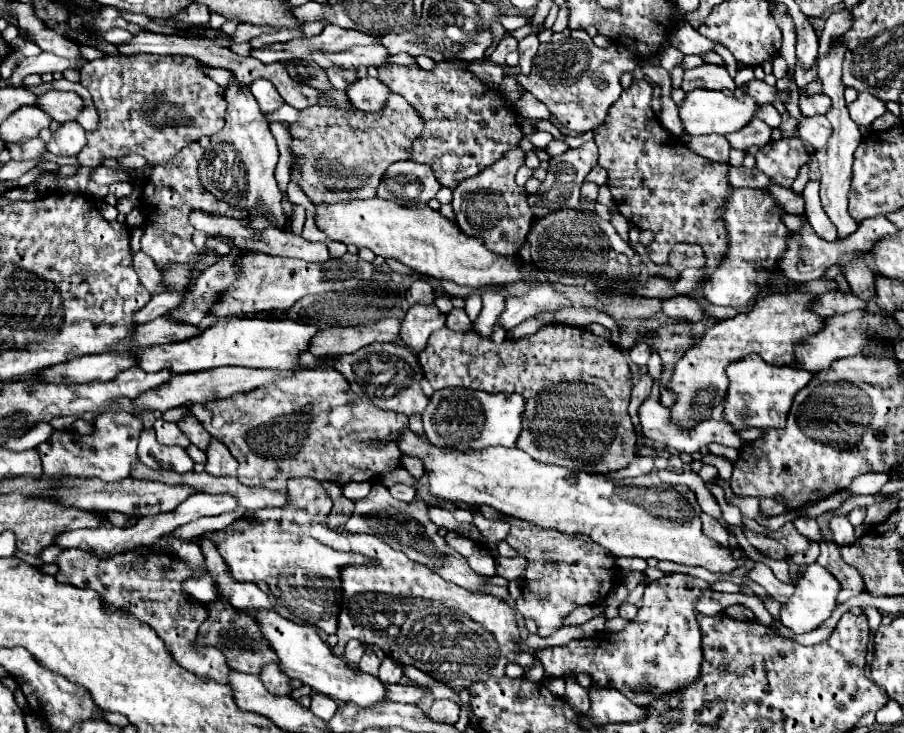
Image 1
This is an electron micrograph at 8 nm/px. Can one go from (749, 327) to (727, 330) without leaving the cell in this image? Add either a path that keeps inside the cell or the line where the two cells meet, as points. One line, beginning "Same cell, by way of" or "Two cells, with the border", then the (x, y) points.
Same cell, by way of (738, 331)

